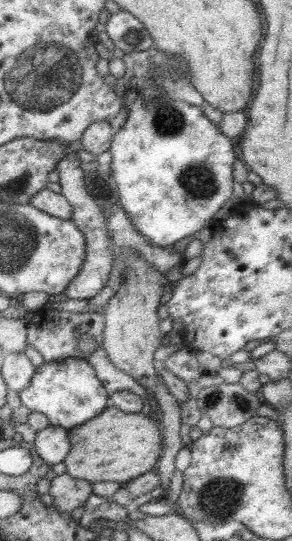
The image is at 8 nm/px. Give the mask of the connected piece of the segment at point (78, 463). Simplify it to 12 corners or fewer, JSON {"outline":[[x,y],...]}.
{"outline":[[108,407],[69,430],[74,478],[127,483],[162,452],[160,425]]}

